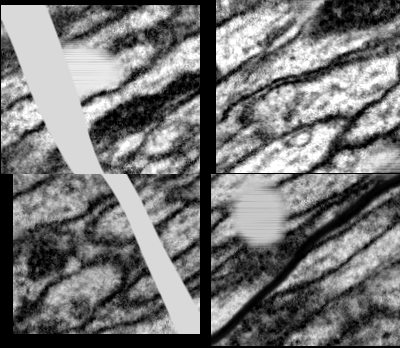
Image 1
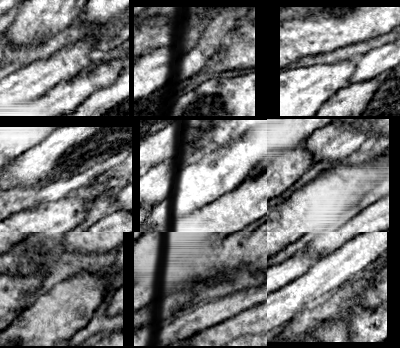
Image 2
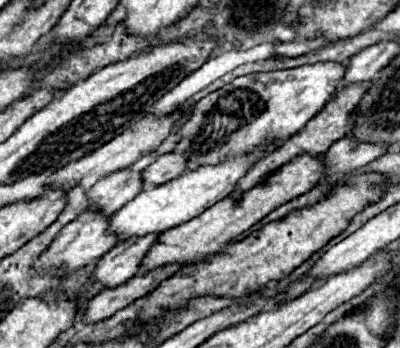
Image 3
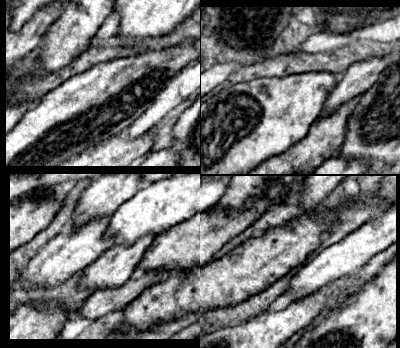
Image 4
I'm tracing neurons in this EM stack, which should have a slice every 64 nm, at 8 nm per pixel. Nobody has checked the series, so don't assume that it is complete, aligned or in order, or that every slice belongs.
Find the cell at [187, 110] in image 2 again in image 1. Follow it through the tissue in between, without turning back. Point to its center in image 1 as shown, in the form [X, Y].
[345, 91]

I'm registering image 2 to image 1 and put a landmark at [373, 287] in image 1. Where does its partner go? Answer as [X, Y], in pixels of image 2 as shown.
[333, 299]

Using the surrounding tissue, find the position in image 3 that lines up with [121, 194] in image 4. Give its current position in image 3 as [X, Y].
[112, 203]

